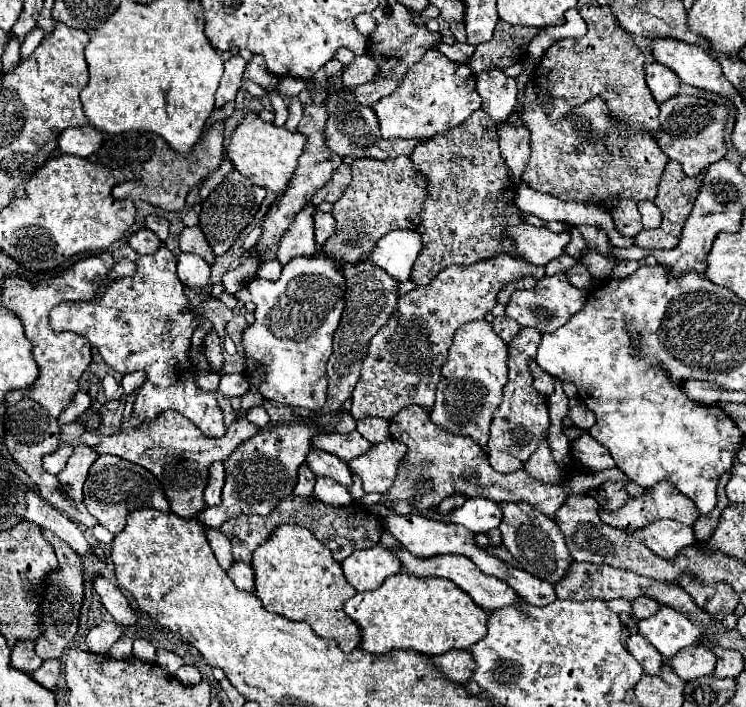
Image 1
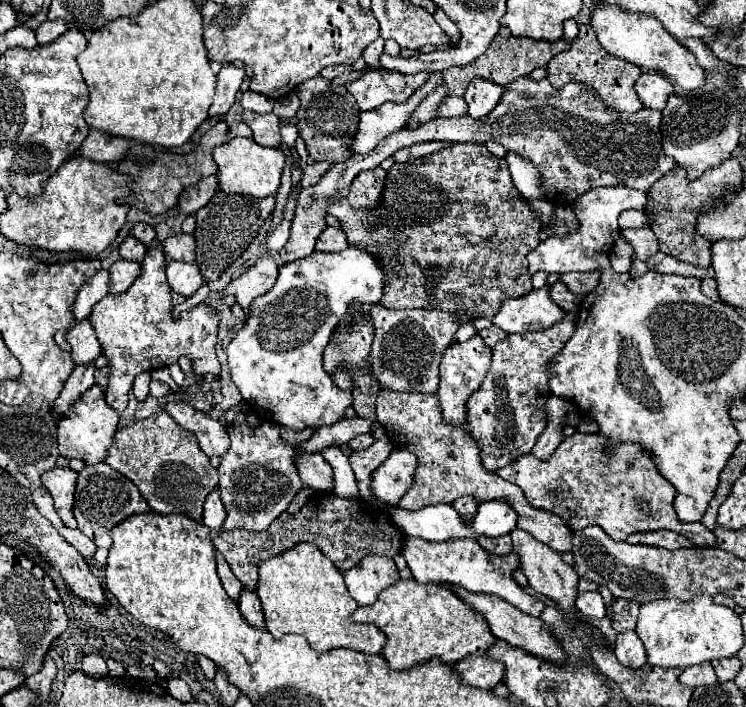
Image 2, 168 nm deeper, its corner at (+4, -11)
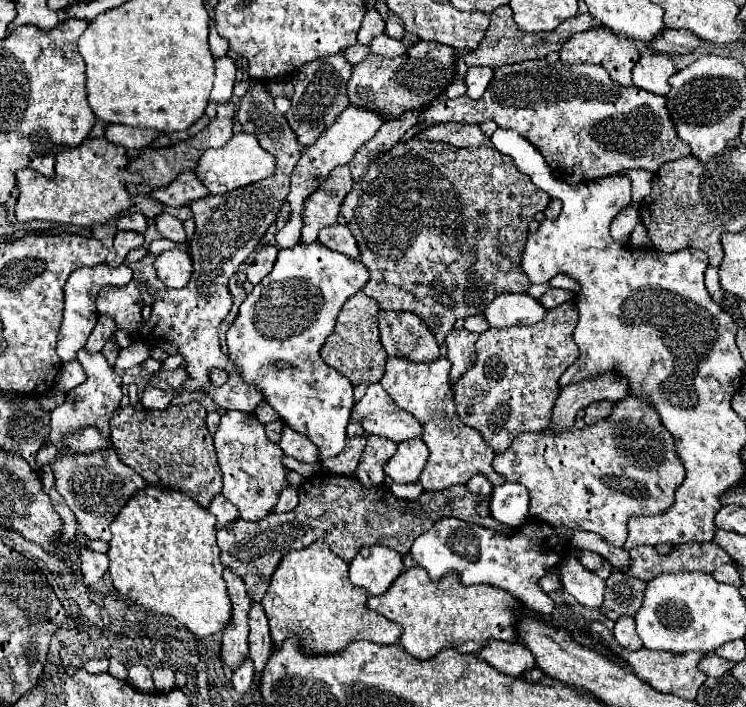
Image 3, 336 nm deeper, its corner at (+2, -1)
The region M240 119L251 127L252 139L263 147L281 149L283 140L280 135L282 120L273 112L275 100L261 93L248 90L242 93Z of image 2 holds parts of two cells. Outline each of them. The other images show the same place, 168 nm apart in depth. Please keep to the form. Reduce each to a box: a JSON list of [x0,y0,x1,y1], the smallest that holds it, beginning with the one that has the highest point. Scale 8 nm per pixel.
[[241,90,275,113],[240,110,283,149]]

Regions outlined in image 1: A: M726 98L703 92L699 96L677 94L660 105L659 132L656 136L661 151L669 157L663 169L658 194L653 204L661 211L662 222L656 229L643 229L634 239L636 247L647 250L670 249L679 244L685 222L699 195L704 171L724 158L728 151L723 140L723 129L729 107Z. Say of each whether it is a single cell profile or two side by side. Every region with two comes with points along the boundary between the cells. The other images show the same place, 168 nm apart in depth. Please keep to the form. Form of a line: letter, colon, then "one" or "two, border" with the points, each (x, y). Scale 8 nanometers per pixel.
A: two, border (669, 159), (676, 161), (687, 175), (694, 176), (701, 170), (703, 171)

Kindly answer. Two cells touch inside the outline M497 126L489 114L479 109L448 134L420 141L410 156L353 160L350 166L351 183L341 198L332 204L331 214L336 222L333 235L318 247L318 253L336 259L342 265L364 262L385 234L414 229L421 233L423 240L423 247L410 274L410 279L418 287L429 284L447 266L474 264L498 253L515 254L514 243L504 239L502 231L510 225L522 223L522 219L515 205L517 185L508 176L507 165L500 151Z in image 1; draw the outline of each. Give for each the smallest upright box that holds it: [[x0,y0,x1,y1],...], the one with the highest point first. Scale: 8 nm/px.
[[410,109,522,287],[318,156,429,265]]

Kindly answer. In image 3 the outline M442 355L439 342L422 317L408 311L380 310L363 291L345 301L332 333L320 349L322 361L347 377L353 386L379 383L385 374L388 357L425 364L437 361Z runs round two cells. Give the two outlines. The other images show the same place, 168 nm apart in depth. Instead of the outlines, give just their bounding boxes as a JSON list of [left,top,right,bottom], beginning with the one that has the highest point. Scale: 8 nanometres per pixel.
[[320,291,388,386],[378,310,443,364]]

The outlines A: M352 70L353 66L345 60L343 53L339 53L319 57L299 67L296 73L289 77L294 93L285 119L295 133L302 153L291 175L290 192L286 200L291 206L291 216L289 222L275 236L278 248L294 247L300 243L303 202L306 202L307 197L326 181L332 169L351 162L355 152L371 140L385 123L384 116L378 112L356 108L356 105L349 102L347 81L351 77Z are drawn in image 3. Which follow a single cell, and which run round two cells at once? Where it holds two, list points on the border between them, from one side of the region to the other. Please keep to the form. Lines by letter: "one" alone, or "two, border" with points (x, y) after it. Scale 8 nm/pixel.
A: two, border (352, 104), (319, 134), (315, 142), (301, 148)

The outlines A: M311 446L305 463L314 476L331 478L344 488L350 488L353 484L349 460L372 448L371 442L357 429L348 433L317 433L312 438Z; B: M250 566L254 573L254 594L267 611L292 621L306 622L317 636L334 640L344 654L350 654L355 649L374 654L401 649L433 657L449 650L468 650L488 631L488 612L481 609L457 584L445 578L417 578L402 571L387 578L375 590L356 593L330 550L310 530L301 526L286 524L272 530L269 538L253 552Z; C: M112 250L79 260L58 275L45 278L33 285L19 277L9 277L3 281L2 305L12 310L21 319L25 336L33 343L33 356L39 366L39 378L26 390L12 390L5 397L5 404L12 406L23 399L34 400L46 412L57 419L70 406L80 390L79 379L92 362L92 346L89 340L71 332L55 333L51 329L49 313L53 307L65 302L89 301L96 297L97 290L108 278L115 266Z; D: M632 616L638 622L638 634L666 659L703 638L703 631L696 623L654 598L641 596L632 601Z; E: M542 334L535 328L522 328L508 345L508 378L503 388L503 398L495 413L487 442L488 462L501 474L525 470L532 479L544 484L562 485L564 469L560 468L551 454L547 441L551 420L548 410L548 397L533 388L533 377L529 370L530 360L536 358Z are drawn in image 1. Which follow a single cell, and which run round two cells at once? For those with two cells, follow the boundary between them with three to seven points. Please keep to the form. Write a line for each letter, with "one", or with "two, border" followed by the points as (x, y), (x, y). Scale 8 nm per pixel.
A: two, border (312, 449), (323, 449), (348, 462)
B: two, border (356, 593), (343, 603), (342, 610), (358, 627), (360, 633), (358, 648)
C: one
D: two, border (662, 605), (652, 615), (637, 621)
E: two, border (546, 441), (541, 441), (538, 444), (534, 452), (524, 462), (522, 469)

